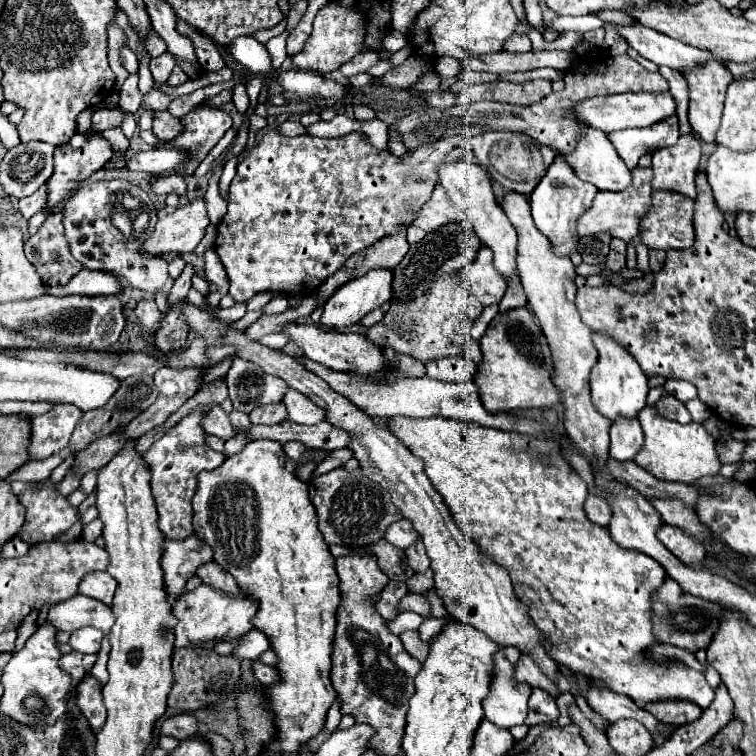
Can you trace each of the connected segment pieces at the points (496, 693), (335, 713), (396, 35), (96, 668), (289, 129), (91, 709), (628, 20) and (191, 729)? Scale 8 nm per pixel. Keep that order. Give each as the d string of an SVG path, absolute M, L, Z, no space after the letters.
M496 655L496 681L492 681L492 693L482 703L484 715L490 723L502 729L512 729L526 721L528 697L532 687L512 681L512 663L502 655Z
M336 697L334 703L332 703L332 707L328 709L328 715L326 715L326 727L334 731L334 729L338 727L338 723L340 723L340 717L342 717L342 713L340 713L340 699Z
M391 29L390 33L388 33L388 35L384 38L384 41L382 41L384 50L391 53L396 53L396 51L402 49L406 43L407 37L394 29Z
M105 635L101 642L101 649L98 653L98 660L90 671L91 675L97 678L102 686L104 686L109 679L109 674L107 671L107 661L109 657L110 648L111 647L108 635Z
M284 121L284 123L278 127L278 131L280 131L282 135L294 137L294 135L304 135L304 133L306 133L306 127L304 127L302 123L298 123L298 121Z
M86 677L78 685L78 705L80 705L80 711L86 715L88 723L92 725L92 729L98 731L106 721L106 709L102 703L100 683L94 677Z
M604 11L604 13L596 13L596 15L602 17L604 23L618 23L618 25L628 25L628 27L638 23L632 15L628 15L624 11Z
M178 713L178 715L170 715L162 727L160 727L160 733L162 735L172 735L176 739L184 739L184 737L190 737L198 731L198 725L196 725L196 717L192 713Z

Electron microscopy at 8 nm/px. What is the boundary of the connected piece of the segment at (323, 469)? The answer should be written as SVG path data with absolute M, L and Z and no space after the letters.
M349 448L329 451L326 459L317 465L309 483L312 482L315 477L343 466L349 459L351 459L351 450Z

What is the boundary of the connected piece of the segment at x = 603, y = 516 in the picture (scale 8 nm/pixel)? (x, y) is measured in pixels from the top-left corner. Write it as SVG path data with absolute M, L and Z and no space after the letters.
M588 495L586 503L584 503L584 511L586 511L588 519L598 525L608 525L612 519L612 509L608 507L608 503L602 497Z

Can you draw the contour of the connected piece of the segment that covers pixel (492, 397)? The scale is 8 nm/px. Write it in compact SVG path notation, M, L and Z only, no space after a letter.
M518 307L518 309L510 309L504 315L496 315L492 325L488 325L488 333L484 335L484 341L480 341L480 349L482 349L482 363L478 365L478 375L476 375L476 385L480 391L480 399L484 403L484 409L488 413L508 413L514 409L554 409L560 403L562 393L558 391L558 387L552 381L554 375L554 361L552 361L552 353L550 347L544 339L544 333L540 329L540 325L536 323L534 315L526 309L526 307Z

